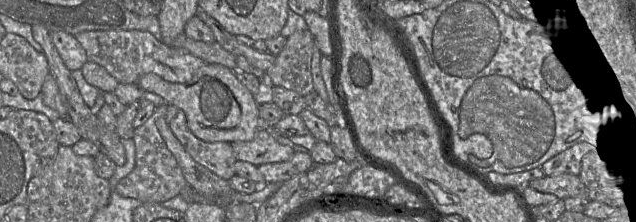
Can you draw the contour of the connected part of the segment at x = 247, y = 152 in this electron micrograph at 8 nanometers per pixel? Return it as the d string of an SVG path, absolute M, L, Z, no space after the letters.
M261 127L251 141L236 141L231 143L234 155L238 161L246 161L259 166L267 163L278 163L290 160L295 151L280 144L270 133L272 127Z

